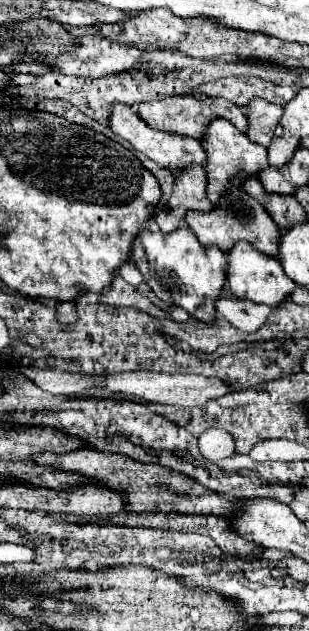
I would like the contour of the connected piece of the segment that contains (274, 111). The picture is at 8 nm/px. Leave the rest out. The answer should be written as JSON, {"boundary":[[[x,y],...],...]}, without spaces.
{"boundary":[[[254,98],[246,106],[246,112],[248,112],[246,136],[256,144],[268,146],[268,142],[272,140],[272,130],[280,120],[282,106],[276,106],[264,98]]]}

